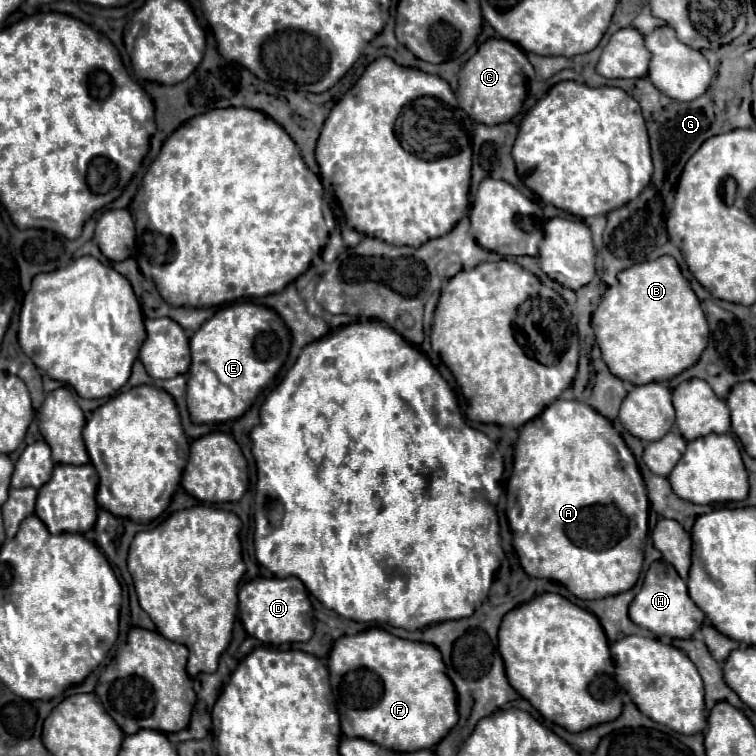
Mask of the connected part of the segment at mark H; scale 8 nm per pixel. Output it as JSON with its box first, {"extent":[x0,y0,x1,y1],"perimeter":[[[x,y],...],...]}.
{"extent":[630,561,704,639],"perimeter":[[[654,561],[646,571],[640,593],[630,603],[630,619],[640,627],[650,629],[658,637],[688,639],[692,637],[694,631],[700,629],[704,621],[704,613],[690,599],[686,583],[680,579],[676,569],[666,561]]]}

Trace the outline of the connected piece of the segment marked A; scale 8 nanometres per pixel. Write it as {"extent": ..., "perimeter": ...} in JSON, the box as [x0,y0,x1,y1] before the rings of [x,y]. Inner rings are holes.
{"extent":[507,399,650,599],"perimeter":[[[556,399],[536,419],[528,421],[520,429],[520,435],[518,435],[516,447],[514,447],[514,465],[508,483],[507,504],[517,504],[508,507],[507,517],[512,532],[514,549],[518,553],[520,565],[524,567],[524,571],[528,575],[532,575],[532,577],[544,577],[544,579],[554,579],[554,581],[566,585],[568,591],[572,595],[580,597],[580,599],[604,599],[608,595],[618,595],[618,593],[624,593],[624,591],[632,589],[634,583],[638,581],[640,571],[642,571],[642,561],[644,561],[642,541],[649,534],[648,514],[650,506],[647,491],[632,452],[612,422],[606,419],[606,417],[602,417],[596,409],[592,409],[592,407],[584,405],[584,403],[578,403],[578,401]]]}

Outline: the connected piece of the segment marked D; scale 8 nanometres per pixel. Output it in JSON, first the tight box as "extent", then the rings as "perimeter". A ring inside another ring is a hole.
{"extent":[238,577,314,645],"perimeter":[[[256,577],[244,583],[238,591],[238,609],[248,635],[260,639],[262,643],[282,645],[282,643],[308,641],[312,637],[314,631],[312,605],[302,581],[296,577],[286,577],[286,579]]]}

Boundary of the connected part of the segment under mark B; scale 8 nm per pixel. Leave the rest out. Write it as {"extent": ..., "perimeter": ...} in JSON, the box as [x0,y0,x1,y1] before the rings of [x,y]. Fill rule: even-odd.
{"extent":[592,255,708,385],"perimeter":[[[664,255],[654,261],[636,263],[624,269],[618,275],[618,281],[620,285],[624,285],[624,293],[628,295],[622,295],[620,301],[618,287],[610,287],[608,293],[602,297],[598,309],[592,313],[592,327],[596,333],[596,341],[602,349],[602,359],[608,365],[610,373],[620,377],[622,381],[630,381],[634,385],[646,385],[652,381],[670,381],[684,369],[692,367],[708,345],[708,323],[700,307],[700,301],[690,289],[688,279],[682,275],[676,259]]]}

